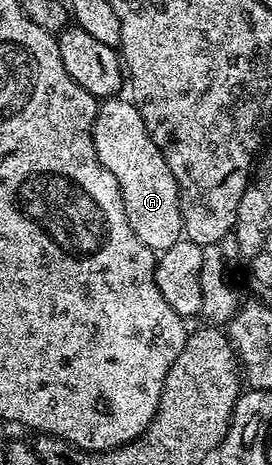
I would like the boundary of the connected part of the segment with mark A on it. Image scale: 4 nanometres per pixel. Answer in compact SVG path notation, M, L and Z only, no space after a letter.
M121 96L104 99L93 121L93 143L103 168L107 168L119 184L127 220L135 236L154 252L182 241L181 193L177 181L171 176L171 168L167 168L167 160L163 160L163 152L155 148L136 105L129 100L124 102Z

